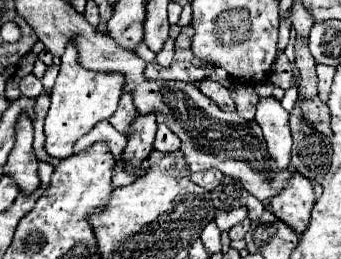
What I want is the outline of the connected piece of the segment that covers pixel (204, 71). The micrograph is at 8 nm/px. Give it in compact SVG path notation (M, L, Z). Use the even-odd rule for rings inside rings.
M183 27L183 41L175 43L175 57L173 63L165 69L157 63L147 63L145 77L147 79L165 79L165 81L183 81L183 83L199 83L211 75L211 69L215 69L215 63L203 61L193 55L191 51L193 41L193 27Z

